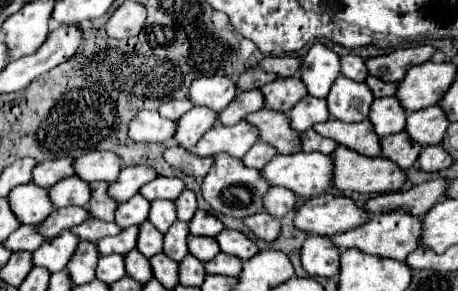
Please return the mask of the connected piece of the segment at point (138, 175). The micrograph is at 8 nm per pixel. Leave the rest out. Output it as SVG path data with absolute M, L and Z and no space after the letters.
M126 166L126 168L122 168L118 180L110 184L110 194L118 202L126 202L134 194L138 194L138 190L144 184L148 184L154 178L158 178L158 172L150 166Z

